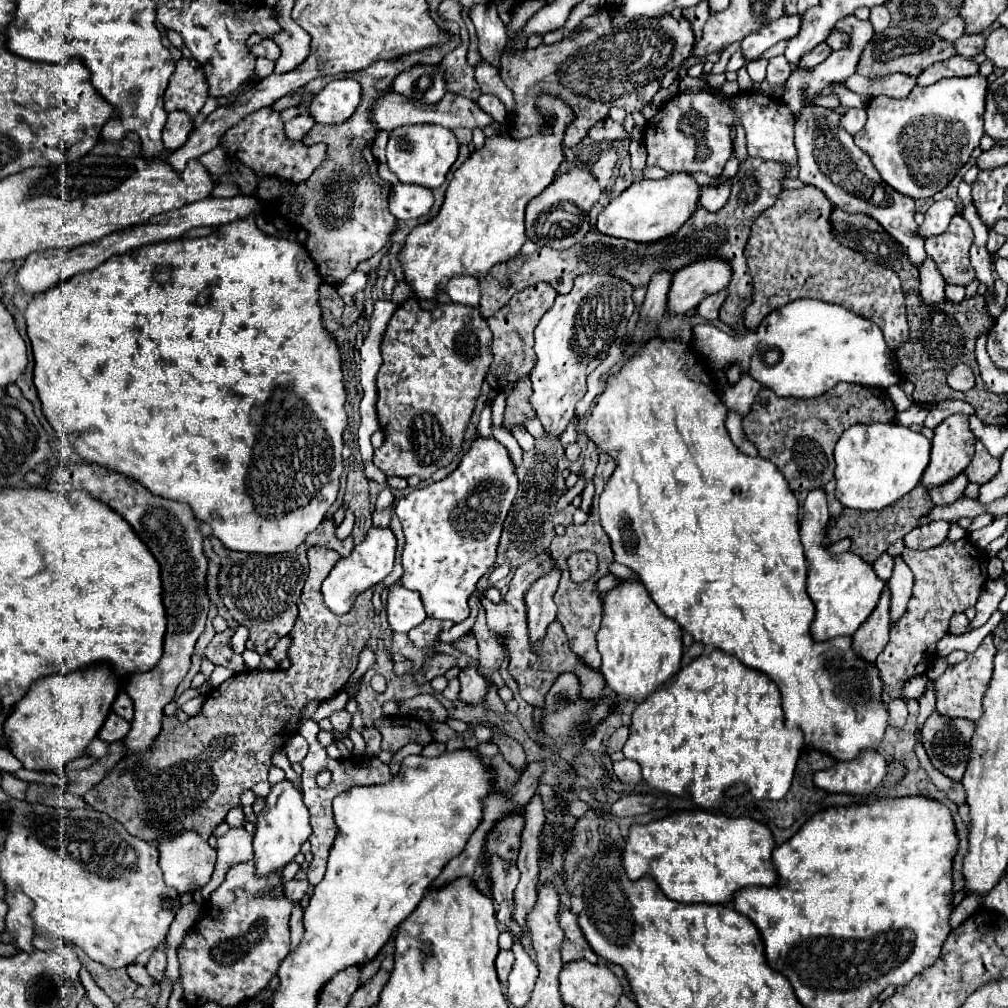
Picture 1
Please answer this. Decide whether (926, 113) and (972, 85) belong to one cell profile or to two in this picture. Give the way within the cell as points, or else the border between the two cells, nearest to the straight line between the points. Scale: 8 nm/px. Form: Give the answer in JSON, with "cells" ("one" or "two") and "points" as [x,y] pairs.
{"cells":"one","points":[[951,89]]}

